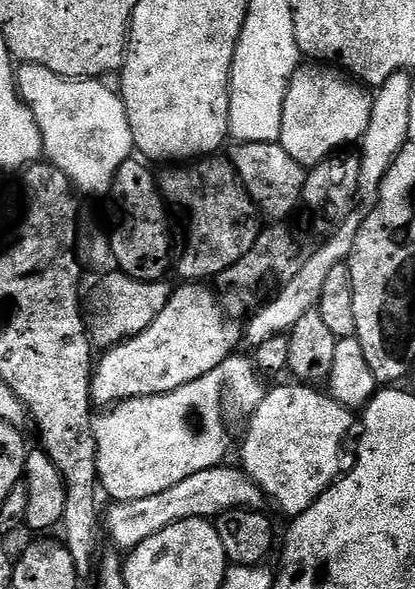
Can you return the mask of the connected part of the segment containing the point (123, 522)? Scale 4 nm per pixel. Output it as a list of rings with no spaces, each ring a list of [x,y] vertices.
[[[219,465],[192,473],[192,477],[184,477],[180,485],[172,485],[172,489],[164,489],[164,493],[156,493],[152,497],[140,497],[127,503],[115,502],[114,508],[104,515],[105,534],[106,531],[110,534],[116,546],[133,549],[148,541],[148,537],[168,529],[168,525],[176,525],[185,519],[213,521],[225,511],[262,511],[268,503],[262,490],[247,477],[241,466],[226,466]]]

